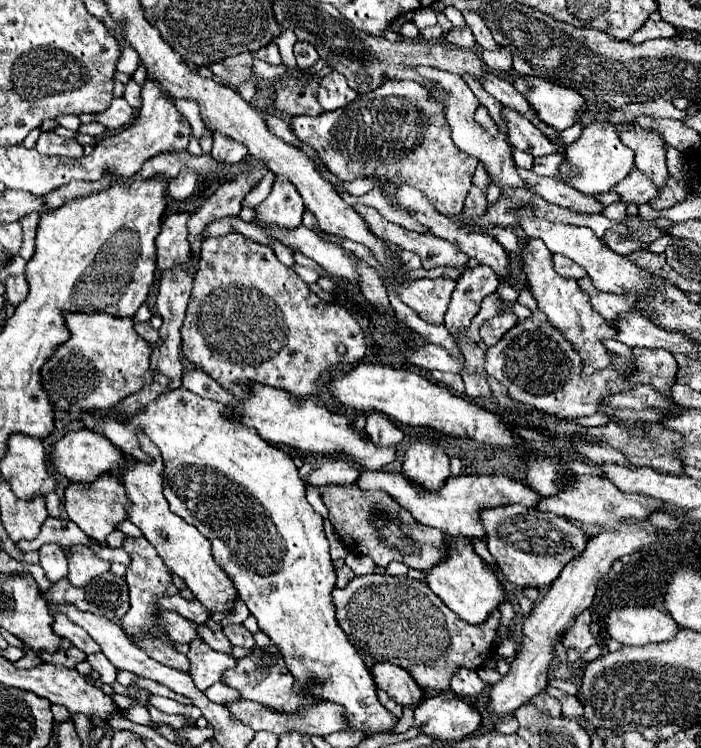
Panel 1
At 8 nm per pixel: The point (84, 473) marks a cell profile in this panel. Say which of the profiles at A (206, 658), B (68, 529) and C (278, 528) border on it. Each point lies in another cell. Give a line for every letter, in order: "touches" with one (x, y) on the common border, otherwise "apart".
A: apart
B: apart
C: touches (107, 439)

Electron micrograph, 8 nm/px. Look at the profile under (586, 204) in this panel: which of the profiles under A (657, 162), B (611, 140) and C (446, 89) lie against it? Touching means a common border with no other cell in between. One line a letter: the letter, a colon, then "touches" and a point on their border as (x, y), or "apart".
A: apart
B: touches (574, 188)
C: touches (520, 177)

